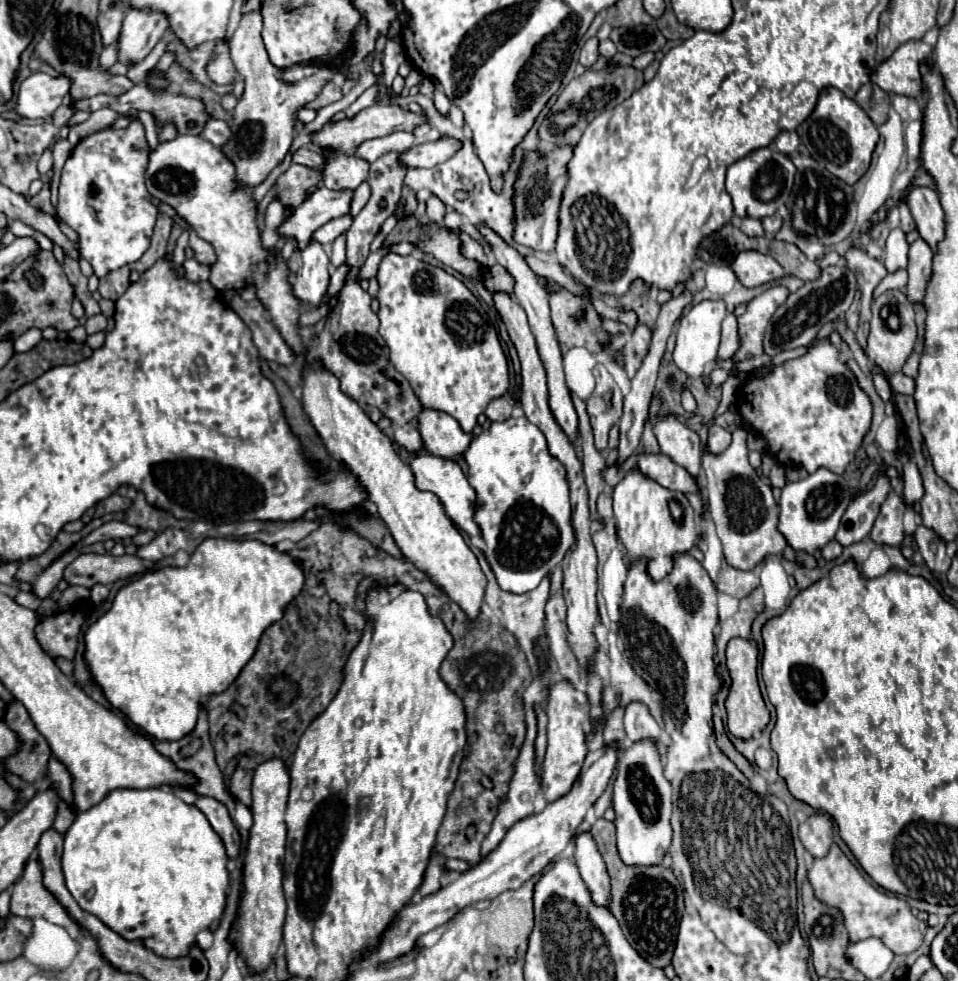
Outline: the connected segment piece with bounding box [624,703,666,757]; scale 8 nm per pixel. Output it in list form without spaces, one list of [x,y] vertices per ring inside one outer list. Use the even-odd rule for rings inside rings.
[[[628,703],[628,707],[624,709],[624,729],[626,729],[628,741],[640,741],[648,737],[658,745],[660,755],[662,757],[666,755],[666,749],[658,739],[660,727],[644,703]]]

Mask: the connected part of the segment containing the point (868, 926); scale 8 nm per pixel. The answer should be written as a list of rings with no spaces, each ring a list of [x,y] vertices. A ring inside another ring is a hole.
[[[836,843],[830,847],[830,853],[826,857],[814,859],[812,869],[808,871],[808,879],[822,903],[838,907],[842,911],[844,925],[852,941],[880,937],[884,945],[894,953],[912,953],[920,947],[922,933],[918,929],[918,919],[912,915],[906,899],[886,895],[884,891],[878,891],[874,885],[870,885]]]

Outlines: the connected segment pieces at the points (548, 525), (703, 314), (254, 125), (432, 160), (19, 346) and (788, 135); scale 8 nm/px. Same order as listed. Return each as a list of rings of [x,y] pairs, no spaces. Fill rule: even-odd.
[[[526,417],[492,423],[476,435],[464,453],[468,481],[476,489],[480,509],[476,523],[486,543],[486,559],[502,591],[526,593],[562,563],[574,545],[568,481],[562,463],[552,459],[542,431]]]
[[[700,301],[698,305],[692,305],[692,309],[680,319],[678,331],[676,331],[676,349],[674,349],[674,363],[688,375],[688,377],[700,377],[716,359],[718,345],[720,345],[720,325],[726,317],[724,301]]]
[[[254,11],[242,15],[240,25],[230,39],[230,55],[244,79],[244,95],[234,109],[234,119],[230,121],[232,139],[222,147],[222,151],[236,165],[236,181],[244,187],[260,185],[268,173],[284,161],[292,145],[296,113],[314,101],[328,81],[336,79],[336,71],[328,65],[296,65],[278,71],[268,59],[260,31],[262,15],[260,11]]]
[[[442,137],[432,143],[414,145],[410,151],[406,151],[402,155],[402,161],[408,167],[436,167],[436,165],[444,163],[446,159],[450,159],[460,147],[462,147],[462,143],[458,139]]]
[[[28,329],[24,335],[14,339],[14,353],[26,353],[34,345],[38,345],[40,341],[42,341],[42,331],[40,329]]]
[[[784,131],[776,137],[776,149],[786,153],[786,155],[794,153],[798,149],[798,145],[800,145],[800,139],[798,139],[796,131]]]

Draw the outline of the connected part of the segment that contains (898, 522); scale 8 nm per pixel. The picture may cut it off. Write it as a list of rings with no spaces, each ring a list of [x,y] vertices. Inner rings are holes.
[[[892,491],[880,507],[880,515],[874,521],[870,539],[880,545],[900,545],[904,541],[904,527],[902,527],[904,511],[906,507],[900,501],[898,493]]]

